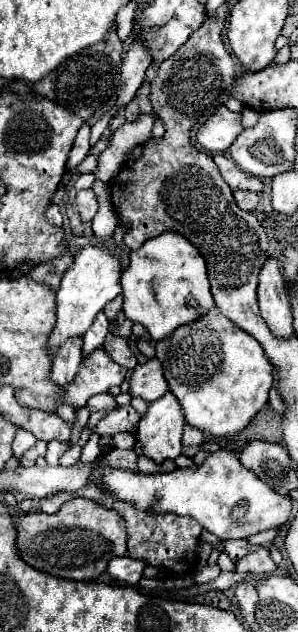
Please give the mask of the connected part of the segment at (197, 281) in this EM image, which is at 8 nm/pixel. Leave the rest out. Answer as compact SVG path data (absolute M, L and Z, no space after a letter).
M164 231L164 235L148 239L140 249L130 253L130 265L122 273L122 293L124 293L126 317L130 321L142 323L148 329L152 341L160 341L176 327L202 317L210 307L214 307L204 257L196 251L196 247L192 247L192 243L184 235L176 231Z

